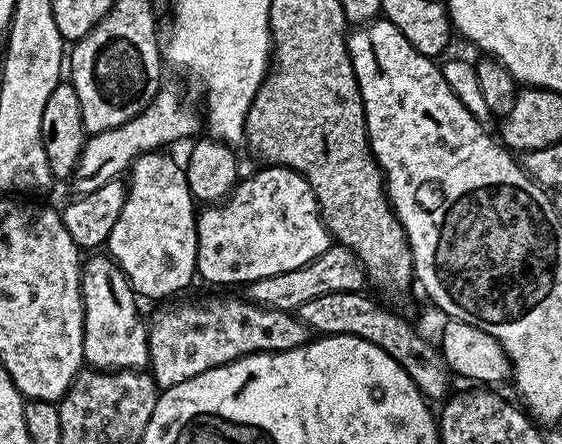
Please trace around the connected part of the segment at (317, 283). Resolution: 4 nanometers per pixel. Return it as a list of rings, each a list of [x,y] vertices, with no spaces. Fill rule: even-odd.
[[[330,245],[323,253],[319,253],[319,257],[315,257],[315,261],[299,269],[291,269],[291,273],[275,273],[275,277],[263,277],[259,281],[248,284],[244,288],[243,295],[249,302],[259,307],[296,313],[299,305],[315,297],[323,297],[323,293],[364,292],[366,287],[365,267],[359,261],[359,257],[355,257],[351,249],[340,245]]]

